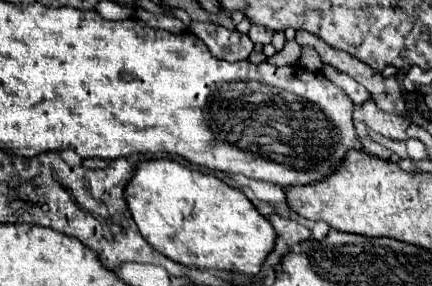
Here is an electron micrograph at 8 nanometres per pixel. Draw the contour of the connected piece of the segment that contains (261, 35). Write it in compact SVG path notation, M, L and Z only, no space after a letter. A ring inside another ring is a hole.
M253 24L251 30L249 30L249 38L257 44L269 44L271 42L271 36L273 36L273 30L265 28L265 26L257 26Z

